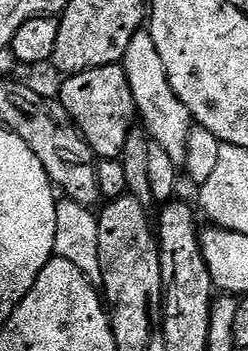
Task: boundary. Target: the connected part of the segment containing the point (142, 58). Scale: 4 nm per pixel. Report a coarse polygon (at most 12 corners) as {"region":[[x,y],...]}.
{"region":[[151,32],[122,62],[152,144],[184,167],[194,122]]}

